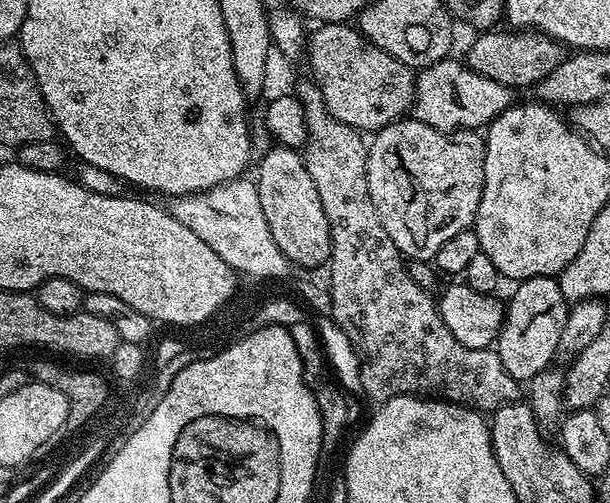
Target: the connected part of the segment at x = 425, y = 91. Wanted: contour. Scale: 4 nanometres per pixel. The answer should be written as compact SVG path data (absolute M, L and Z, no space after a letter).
M445 59L439 61L430 67L419 70L419 72L415 74L415 114L422 123L426 123L435 129L443 129L445 131L459 131L461 129L470 129L473 131L483 130L492 124L494 118L498 115L502 115L502 111L506 111L514 104L514 97L512 97L513 90L502 83L494 83L494 79L486 79L482 75L478 75L475 71L468 68L463 60L452 60L453 59Z

